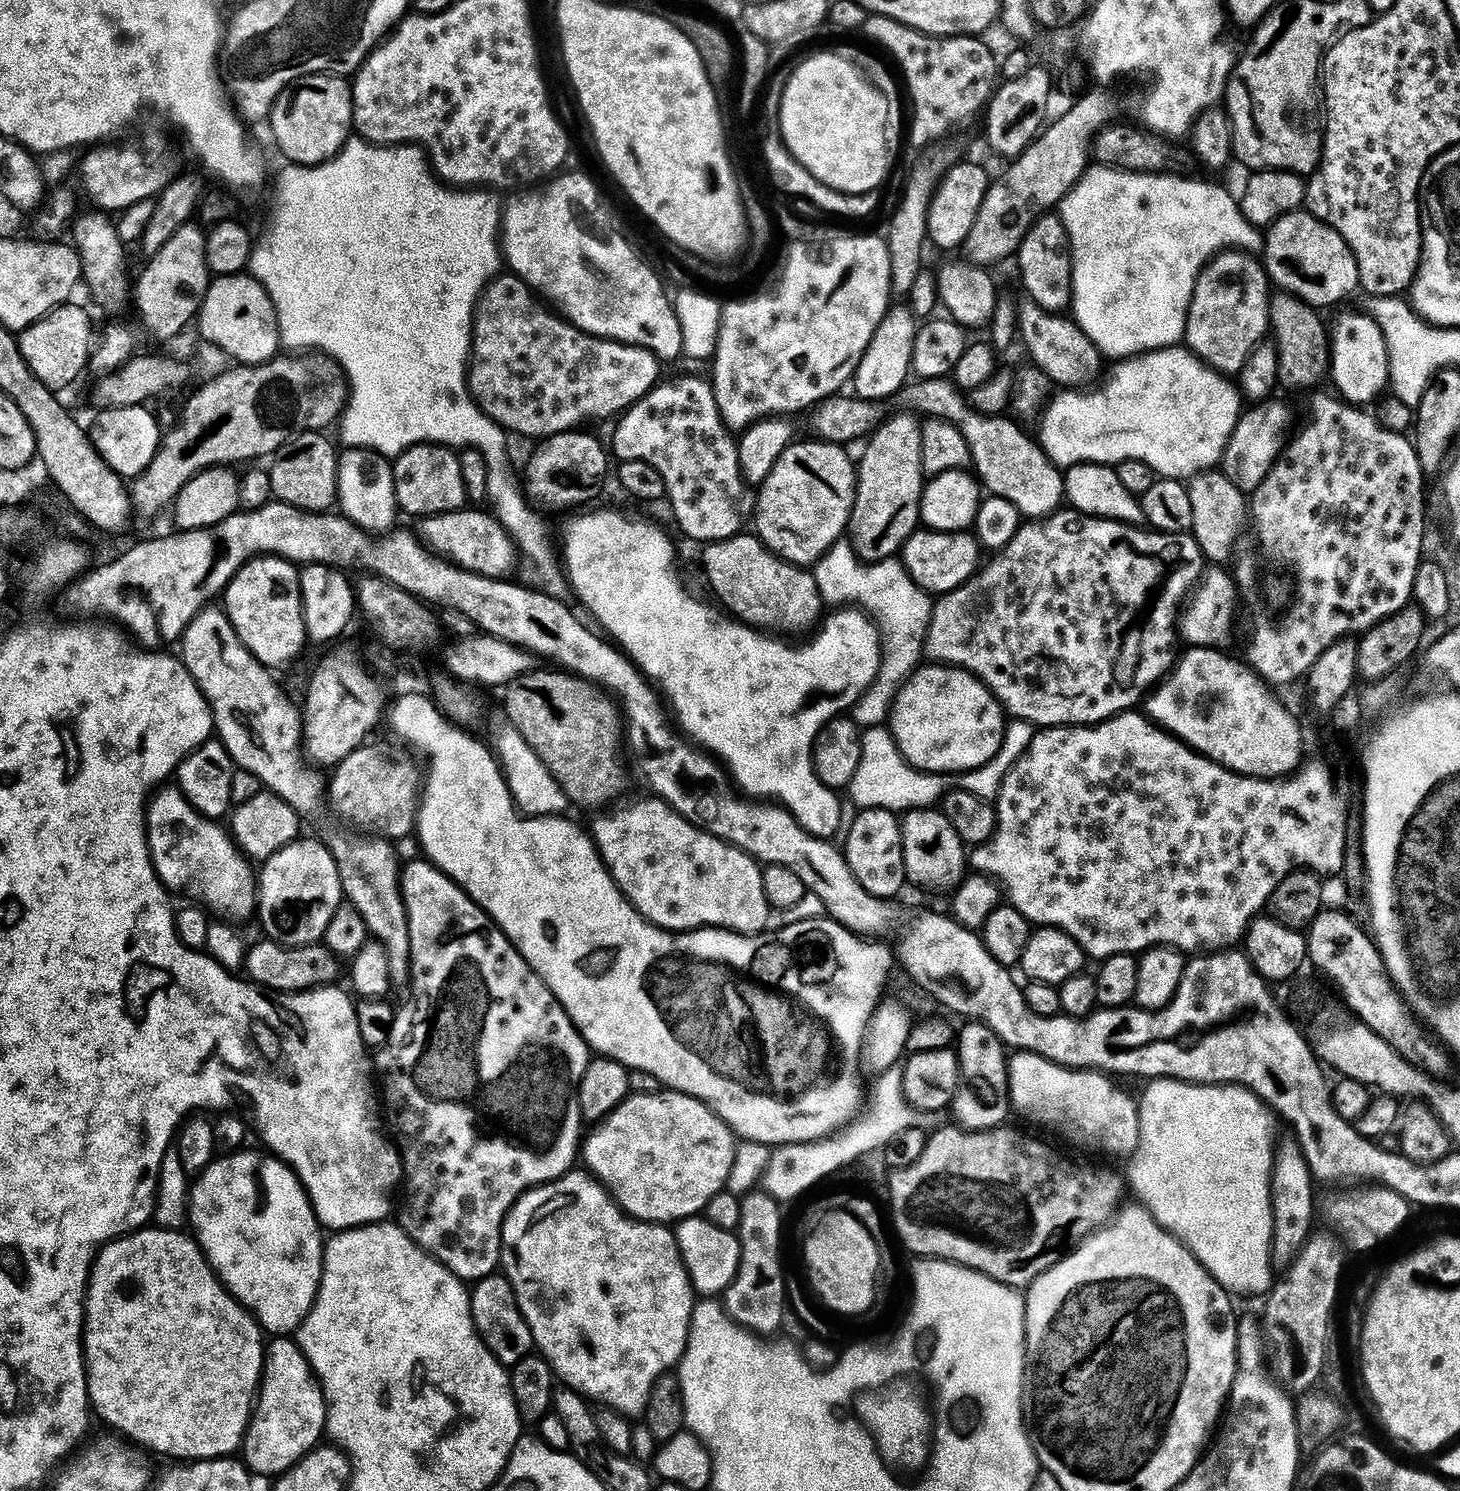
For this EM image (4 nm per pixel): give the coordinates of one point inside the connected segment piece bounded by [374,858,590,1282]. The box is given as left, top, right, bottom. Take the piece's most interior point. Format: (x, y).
(478, 1068)

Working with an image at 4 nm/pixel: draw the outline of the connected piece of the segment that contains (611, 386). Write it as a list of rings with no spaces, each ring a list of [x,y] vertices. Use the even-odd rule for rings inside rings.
[[[497,275],[484,289],[477,303],[467,374],[468,390],[473,400],[495,424],[509,433],[517,432],[520,436],[529,436],[540,442],[549,436],[579,429],[583,420],[619,417],[656,387],[661,379],[660,357],[645,348],[620,344],[616,340],[603,340],[600,336],[583,332],[545,307],[519,276],[504,275]]]

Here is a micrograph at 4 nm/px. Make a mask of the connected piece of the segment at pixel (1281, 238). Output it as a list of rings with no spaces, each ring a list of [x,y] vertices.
[[[1297,210],[1280,216],[1267,225],[1262,249],[1262,267],[1268,279],[1281,293],[1297,296],[1303,304],[1323,310],[1330,304],[1360,288],[1356,259],[1348,244],[1330,226],[1314,218],[1307,210]]]

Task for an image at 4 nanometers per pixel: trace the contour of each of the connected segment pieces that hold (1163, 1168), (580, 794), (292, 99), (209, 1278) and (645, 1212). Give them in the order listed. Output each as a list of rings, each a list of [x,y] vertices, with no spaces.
[[[1156,1078],[1151,1081],[1148,1093],[1139,1097],[1140,1110],[1140,1141],[1135,1152],[1130,1157],[1128,1172],[1140,1185],[1136,1192],[1139,1203],[1148,1209],[1149,1214],[1166,1229],[1171,1236],[1176,1237],[1181,1244],[1194,1254],[1194,1258],[1212,1275],[1229,1294],[1240,1296],[1260,1296],[1272,1288],[1274,1276],[1268,1273],[1270,1269],[1270,1253],[1272,1251],[1272,1166],[1274,1163],[1274,1143],[1272,1144],[1272,1120],[1269,1109],[1259,1096],[1239,1086],[1197,1086],[1186,1084],[1179,1080]]]
[[[533,670],[517,680],[511,680],[503,689],[504,708],[508,711],[507,723],[516,728],[518,734],[526,740],[542,758],[550,774],[564,791],[569,805],[580,808],[600,808],[608,804],[624,788],[628,772],[624,769],[624,760],[620,757],[622,744],[622,712],[612,705],[613,697],[605,694],[599,687],[580,677],[567,674],[562,670],[539,672]]]
[[[304,76],[282,90],[272,108],[272,136],[293,165],[315,166],[333,160],[354,132],[352,84],[338,76]]]
[[[148,1226],[105,1244],[97,1252],[96,1261],[92,1263],[92,1272],[88,1275],[88,1291],[84,1297],[84,1366],[88,1379],[88,1399],[95,1415],[97,1412],[110,1427],[117,1428],[122,1435],[133,1440],[129,1440],[133,1445],[149,1453],[173,1456],[174,1459],[180,1460],[176,1462],[223,1460],[235,1457],[241,1451],[260,1391],[260,1378],[264,1374],[266,1336],[251,1312],[241,1306],[221,1284],[201,1252],[200,1245],[191,1235],[183,1236],[184,1234],[180,1230]]]
[[[661,1090],[649,1096],[629,1095],[588,1136],[584,1144],[587,1171],[608,1190],[608,1195],[634,1220],[675,1225],[701,1215],[708,1203],[728,1187],[738,1137],[708,1105],[684,1092]]]

